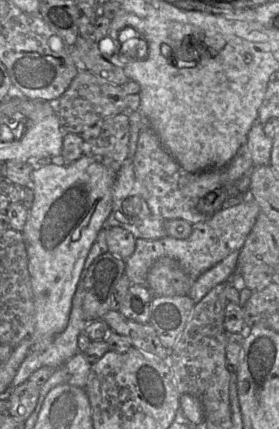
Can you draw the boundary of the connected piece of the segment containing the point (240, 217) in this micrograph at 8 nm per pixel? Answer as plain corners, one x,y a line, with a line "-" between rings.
246,193
243,202
234,206
223,206
209,220
193,225
192,233
187,239
177,239
169,235
156,240
137,238
133,254
125,261
124,274
131,284
146,286
147,273
151,266
158,259
169,257
178,261
187,274
196,280
229,254
241,250
260,212
257,201

